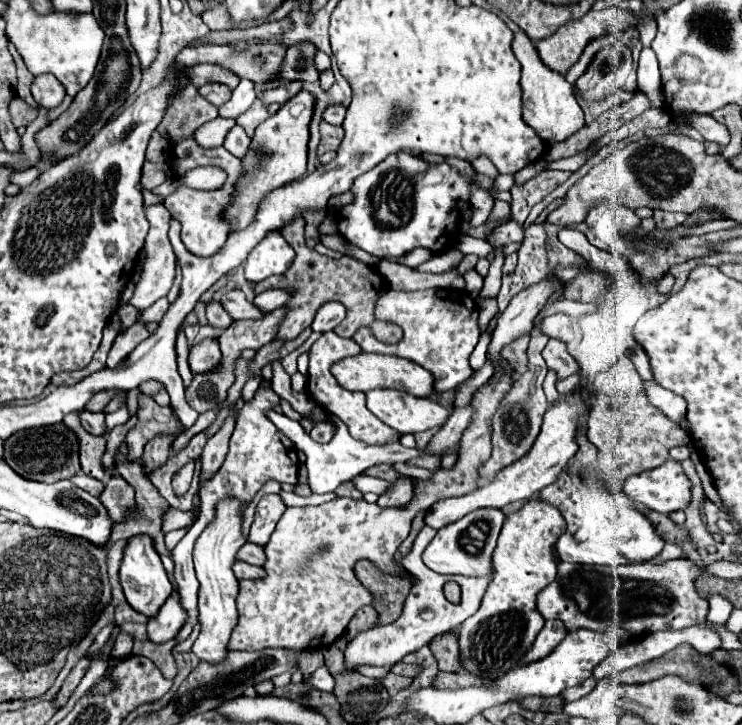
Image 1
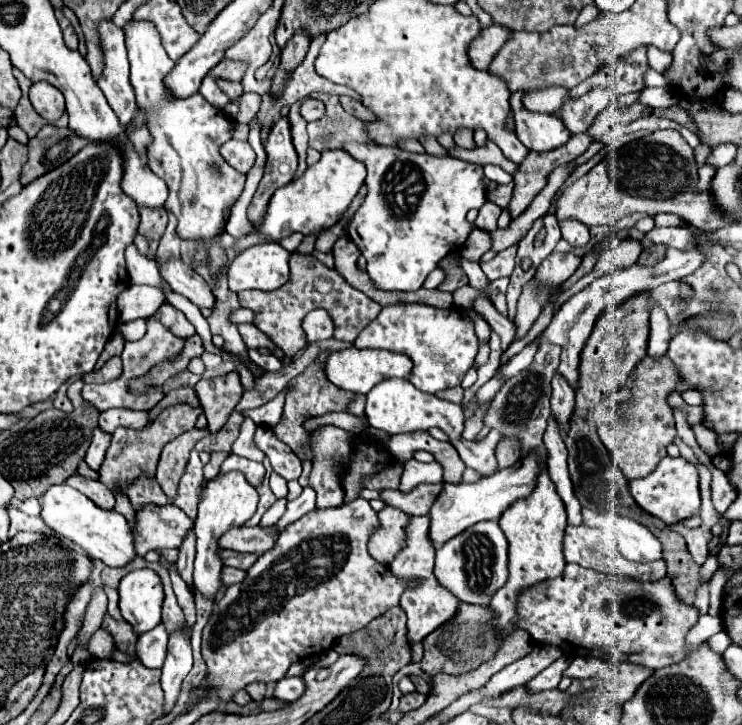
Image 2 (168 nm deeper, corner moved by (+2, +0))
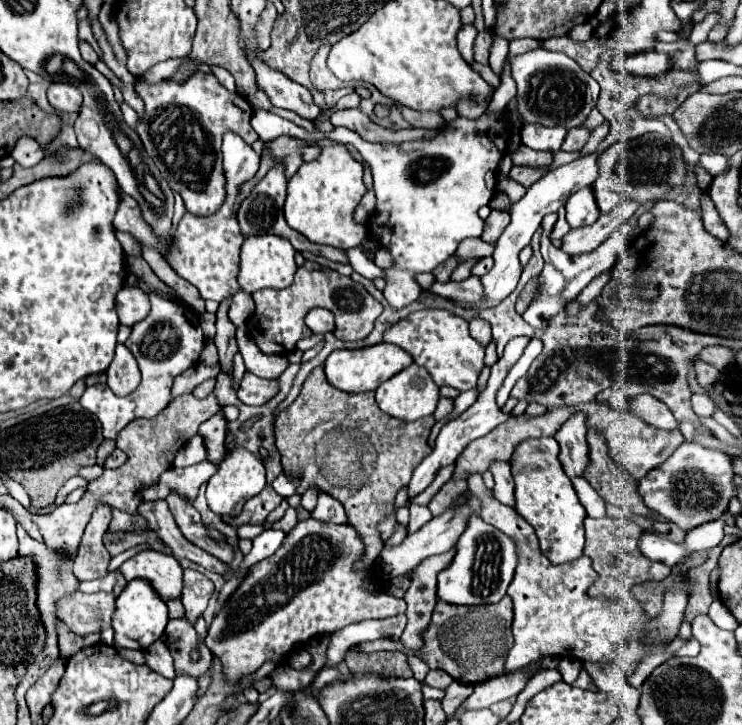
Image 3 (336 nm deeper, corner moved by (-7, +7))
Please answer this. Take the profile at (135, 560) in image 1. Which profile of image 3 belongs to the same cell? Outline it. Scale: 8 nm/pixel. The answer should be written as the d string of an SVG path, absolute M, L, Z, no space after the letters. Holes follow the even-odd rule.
M133 579L127 583L123 593L117 597L117 615L113 615L115 645L145 651L153 641L157 641L163 635L167 621L169 621L167 605L157 595L153 585L145 579Z

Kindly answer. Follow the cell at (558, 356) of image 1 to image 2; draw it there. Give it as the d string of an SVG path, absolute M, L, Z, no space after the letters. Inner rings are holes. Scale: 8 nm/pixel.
M560 374L554 376L552 380L552 416L558 422L560 432L568 430L568 418L572 416L574 410L574 390L570 388L568 382L564 382L564 378Z

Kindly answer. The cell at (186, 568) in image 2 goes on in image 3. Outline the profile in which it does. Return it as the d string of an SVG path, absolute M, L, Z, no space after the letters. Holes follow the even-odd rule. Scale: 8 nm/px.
M183 569L183 607L185 617L195 623L199 615L203 615L209 597L213 595L213 583L195 569Z

